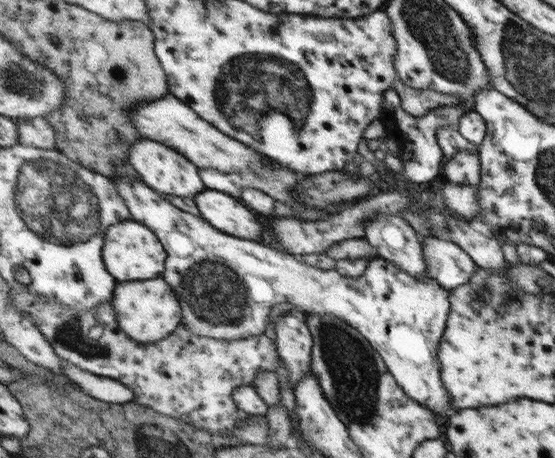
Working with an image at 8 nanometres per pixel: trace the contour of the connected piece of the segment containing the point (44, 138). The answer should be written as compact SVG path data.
M48 119L17 120L19 142L26 146L56 149L56 129Z

